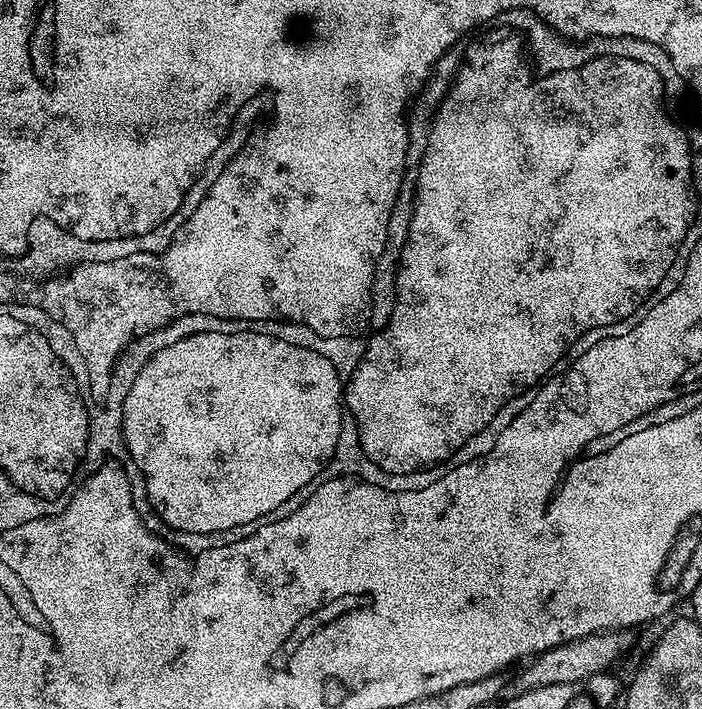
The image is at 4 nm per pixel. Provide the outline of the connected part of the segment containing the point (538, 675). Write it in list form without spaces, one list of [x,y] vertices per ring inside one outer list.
[[[613,630],[610,632],[595,632],[572,640],[569,644],[562,644],[558,648],[551,648],[531,660],[524,666],[513,680],[510,688],[513,693],[525,692],[538,686],[558,686],[559,684],[583,685],[583,680],[591,681],[593,678],[607,673],[608,668],[632,644],[633,633],[628,630]]]

